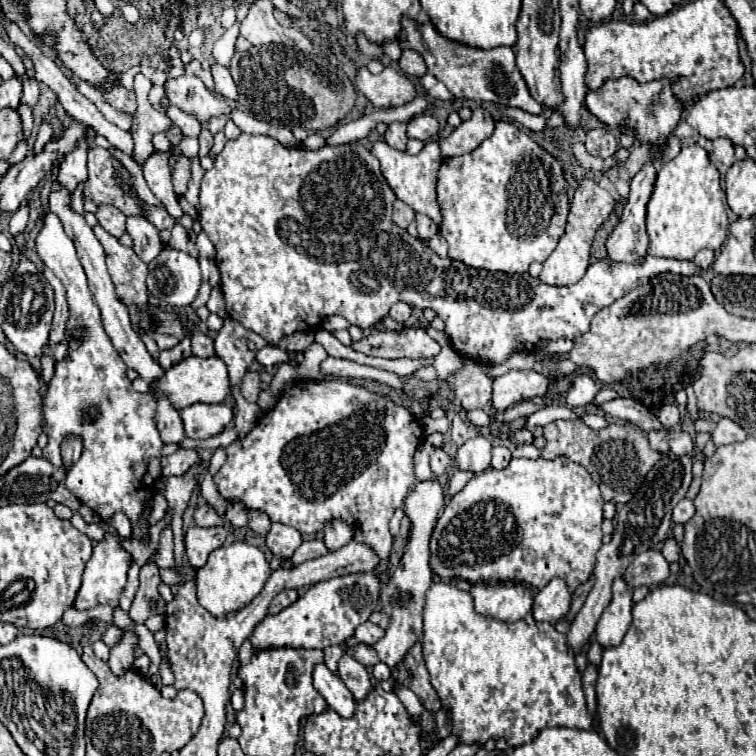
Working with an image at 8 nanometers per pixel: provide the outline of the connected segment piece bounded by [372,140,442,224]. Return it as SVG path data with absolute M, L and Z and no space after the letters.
M380 140L380 142L374 142L372 154L380 160L382 174L386 178L388 186L394 190L396 198L406 202L416 212L422 212L422 214L430 216L436 224L440 224L442 216L440 216L440 208L438 208L436 183L438 168L442 164L442 154L438 142L428 142L428 144L424 144L420 154L410 156L406 152L400 152L400 150L388 146L384 140Z

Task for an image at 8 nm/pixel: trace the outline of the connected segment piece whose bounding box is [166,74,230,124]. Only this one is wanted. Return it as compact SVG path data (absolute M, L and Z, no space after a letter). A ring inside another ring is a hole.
M184 74L176 80L166 82L166 96L170 102L174 102L178 108L186 110L188 114L194 114L202 124L216 114L230 114L230 106L214 94L210 94L202 80L194 74Z

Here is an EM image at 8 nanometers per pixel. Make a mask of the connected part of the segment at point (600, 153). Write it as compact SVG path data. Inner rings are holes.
M596 128L586 134L586 150L598 158L610 158L618 150L618 140L608 128Z

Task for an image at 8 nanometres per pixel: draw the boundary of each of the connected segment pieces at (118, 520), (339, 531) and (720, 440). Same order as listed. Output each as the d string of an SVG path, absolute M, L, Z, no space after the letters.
M124 512L112 514L106 522L108 522L112 528L116 528L116 532L118 532L120 536L124 536L124 538L128 538L128 536L132 534L132 524L130 524L130 520L128 520L128 516L126 516Z
M330 520L324 526L324 542L328 550L338 550L346 542L350 542L352 536L354 536L354 528L342 520Z
M720 418L720 422L716 424L716 430L712 432L712 440L716 446L724 446L724 444L732 444L732 442L742 442L746 440L746 432L742 426L734 424L730 418Z

